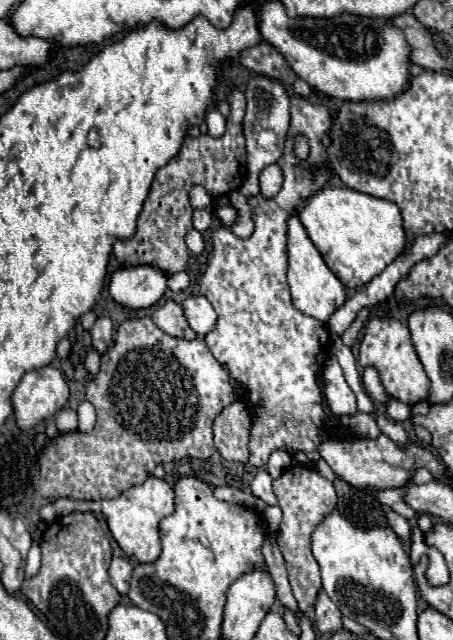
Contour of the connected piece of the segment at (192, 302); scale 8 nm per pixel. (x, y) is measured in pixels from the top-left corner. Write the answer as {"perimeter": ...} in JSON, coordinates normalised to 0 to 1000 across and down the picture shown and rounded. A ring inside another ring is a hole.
{"perimeter":[[[448,461],[413,464],[413,467],[400,473],[400,480],[404,480],[404,489],[408,489],[408,495],[413,495],[417,511],[422,511],[435,523],[448,527],[448,523],[457,523],[457,520],[470,514],[475,502],[479,502],[479,492],[475,492],[466,473],[461,473]]]}

